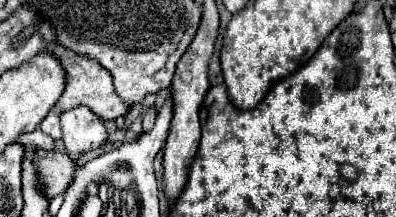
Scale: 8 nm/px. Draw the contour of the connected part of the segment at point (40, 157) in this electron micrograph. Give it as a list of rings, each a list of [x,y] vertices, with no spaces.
[[[37,150],[35,166],[39,172],[39,182],[43,184],[47,198],[53,198],[65,192],[77,168],[77,164],[67,154],[47,152],[47,150]]]

